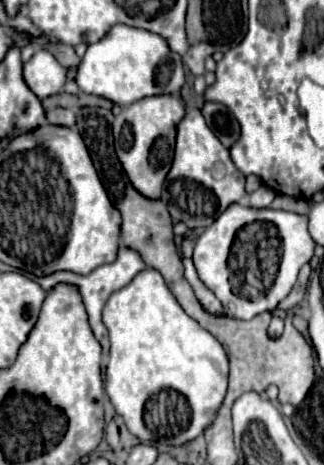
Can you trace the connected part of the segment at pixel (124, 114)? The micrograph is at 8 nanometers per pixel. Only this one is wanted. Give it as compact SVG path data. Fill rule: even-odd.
M157 95L157 97L143 97L133 105L121 109L121 113L113 121L113 139L115 139L115 153L127 171L133 187L149 199L159 199L163 181L169 173L173 149L175 149L175 135L177 135L177 121L185 117L183 99L177 95Z

